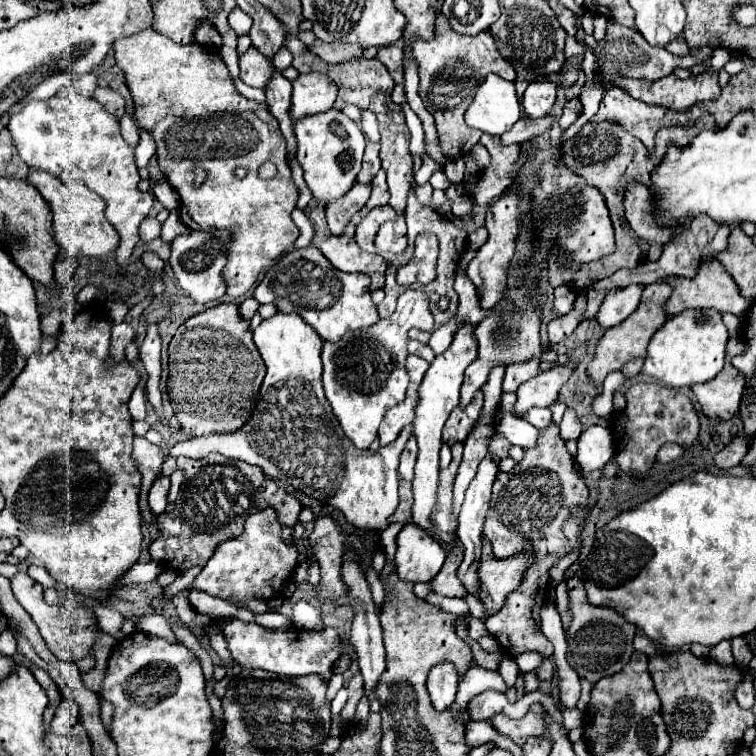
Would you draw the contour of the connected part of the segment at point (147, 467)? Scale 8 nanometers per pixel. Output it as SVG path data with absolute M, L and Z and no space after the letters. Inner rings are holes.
M134 436L134 448L132 448L132 460L138 464L140 472L142 472L142 490L140 490L140 508L142 508L142 516L146 518L146 522L150 524L152 512L148 508L148 490L152 486L152 482L156 480L156 476L160 474L162 468L162 454L160 448L156 444L150 444L146 438L142 436Z

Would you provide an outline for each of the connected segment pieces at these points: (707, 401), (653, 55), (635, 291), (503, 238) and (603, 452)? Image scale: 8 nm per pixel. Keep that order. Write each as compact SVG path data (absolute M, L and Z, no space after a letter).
M730 338L726 346L726 362L722 372L710 382L692 386L692 392L708 418L730 420L738 412L744 390L744 376L738 370L734 370L730 360L742 350L744 342L740 338Z
M608 22L608 28L606 28L606 36L602 42L598 42L596 50L592 50L592 54L596 56L598 60L598 74L602 78L604 84L614 84L614 80L618 80L620 76L632 76L636 80L648 80L648 82L654 82L654 80L660 80L668 74L672 74L674 68L690 68L690 66L704 66L706 60L712 56L712 48L710 46L704 46L700 48L700 54L696 56L686 56L686 58L678 58L674 54L670 54L668 50L664 48L654 48L650 46L636 30L630 30L630 28L622 28L622 24L618 22Z
M630 284L626 288L608 290L600 304L600 310L596 314L596 322L604 330L624 322L624 318L628 318L638 308L642 290L644 290L644 286L640 286L640 284Z
M508 190L504 196L500 196L490 208L488 208L488 214L486 214L486 230L488 230L488 242L478 250L476 258L468 264L466 268L466 276L472 280L472 284L476 286L478 290L478 298L480 298L480 308L482 310L490 310L502 296L504 288L506 288L506 280L508 280L508 262L514 254L514 246L516 246L516 240L518 240L518 200L520 196L512 190Z
M590 426L578 438L576 464L582 474L604 468L612 456L614 456L614 434L610 428Z

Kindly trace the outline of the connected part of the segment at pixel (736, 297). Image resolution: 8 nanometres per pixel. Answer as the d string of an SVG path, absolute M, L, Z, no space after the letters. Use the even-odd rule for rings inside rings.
M702 258L694 278L666 278L666 282L672 286L672 296L664 304L668 316L680 314L688 308L714 308L718 312L730 312L738 318L744 318L752 304L750 300L744 300L742 294L738 294L738 286L734 286L734 280L730 274L726 274L726 270L722 270L722 264L716 258Z

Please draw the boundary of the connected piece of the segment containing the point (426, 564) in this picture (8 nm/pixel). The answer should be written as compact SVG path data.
M408 522L396 536L396 574L406 582L430 582L442 568L444 548L422 528Z

